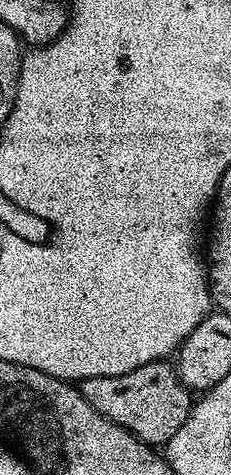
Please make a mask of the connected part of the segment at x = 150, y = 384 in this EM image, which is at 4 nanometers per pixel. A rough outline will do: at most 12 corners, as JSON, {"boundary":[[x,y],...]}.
{"boundary":[[169,361],[80,383],[82,398],[161,447],[191,391]]}

